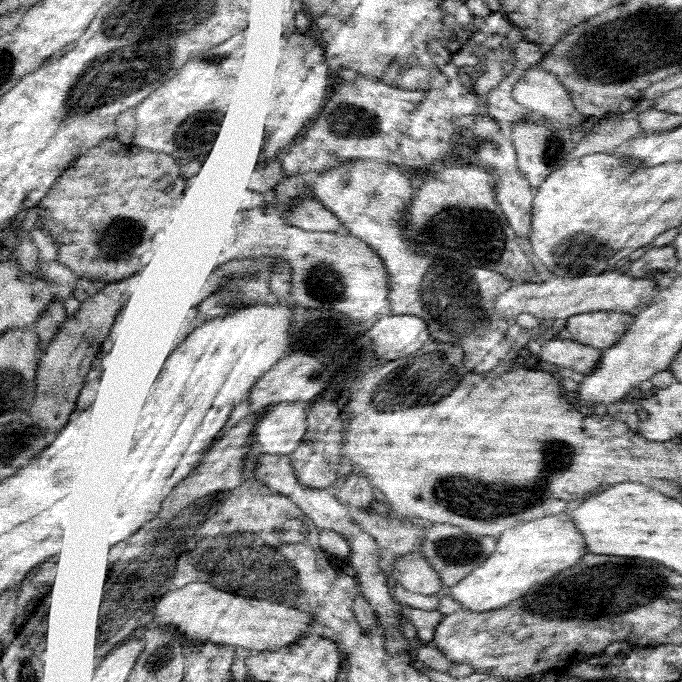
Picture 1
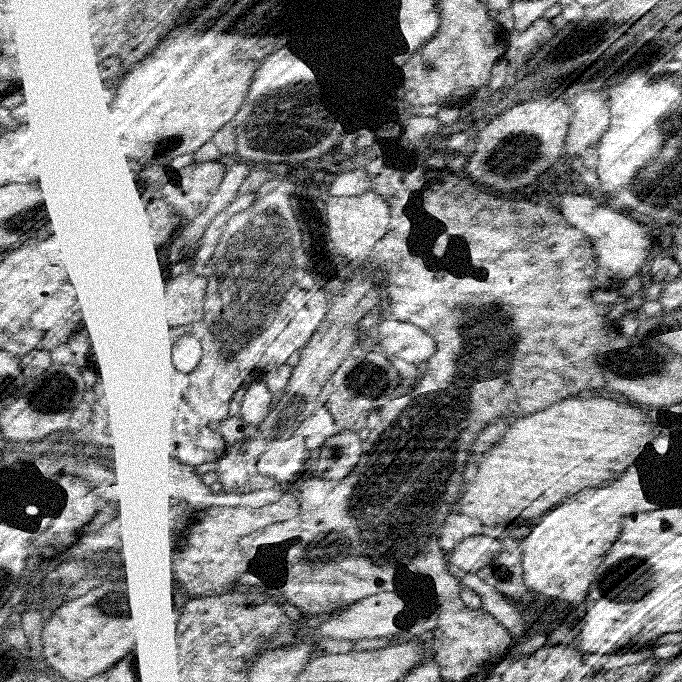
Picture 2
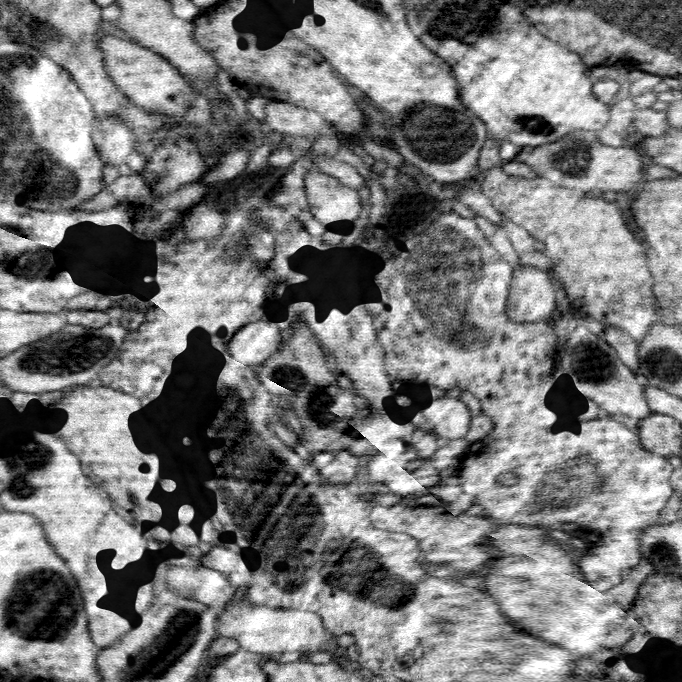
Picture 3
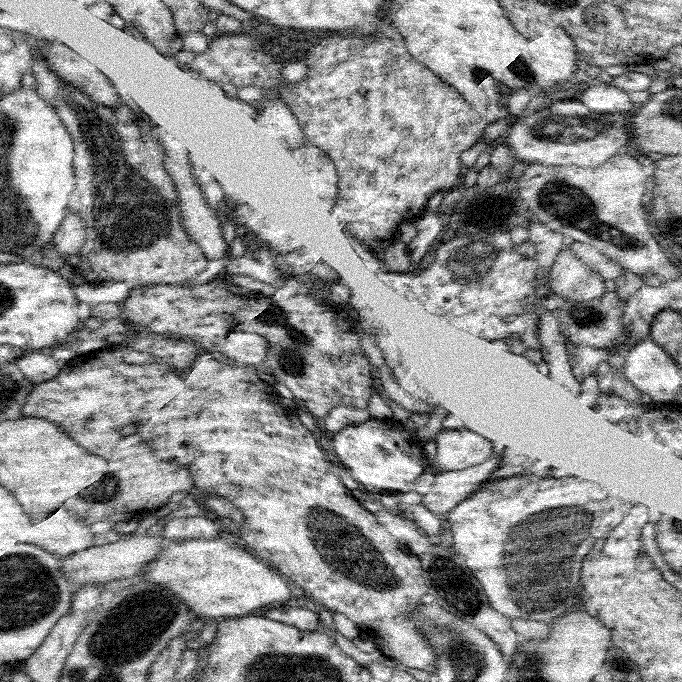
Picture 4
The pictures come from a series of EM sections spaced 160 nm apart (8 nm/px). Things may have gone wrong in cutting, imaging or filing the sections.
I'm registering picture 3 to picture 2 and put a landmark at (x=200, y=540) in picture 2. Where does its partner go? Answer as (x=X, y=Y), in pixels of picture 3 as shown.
(x=482, y=542)

